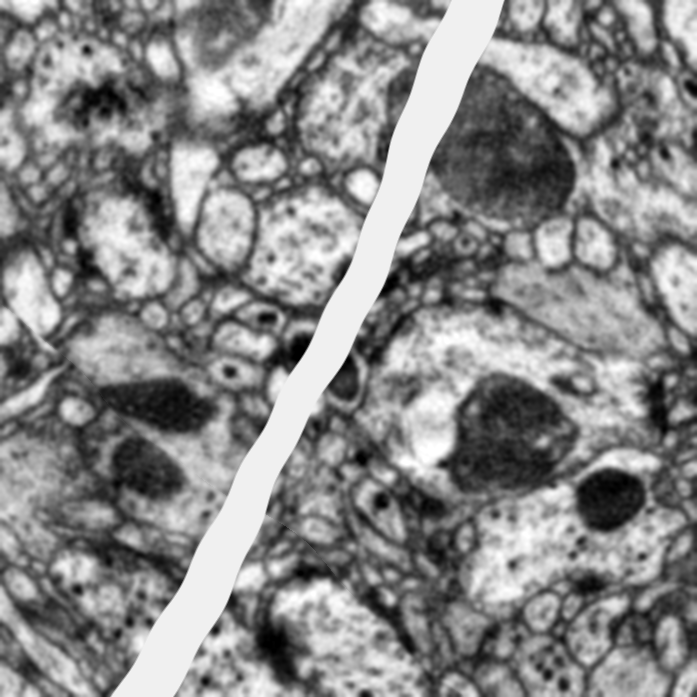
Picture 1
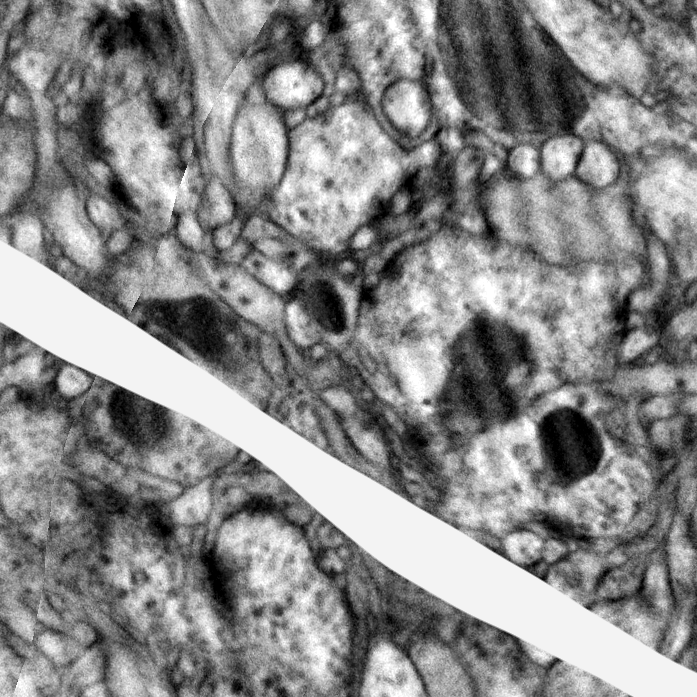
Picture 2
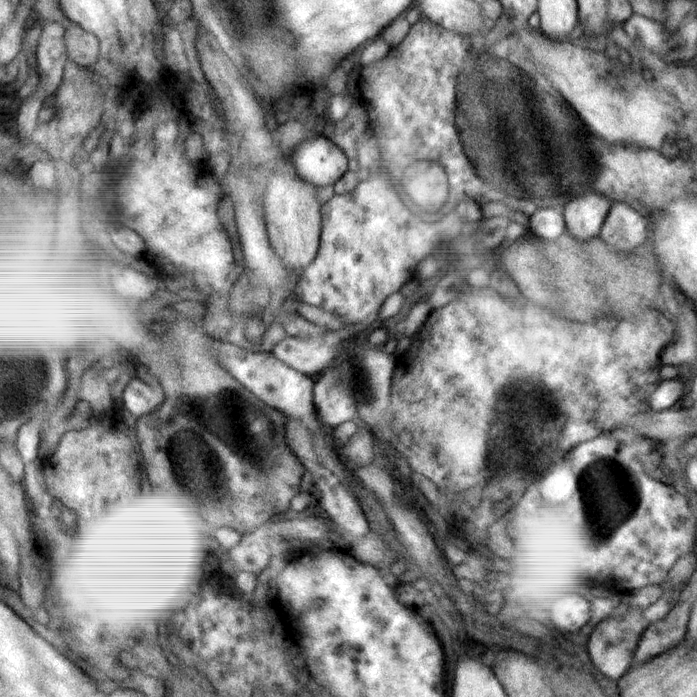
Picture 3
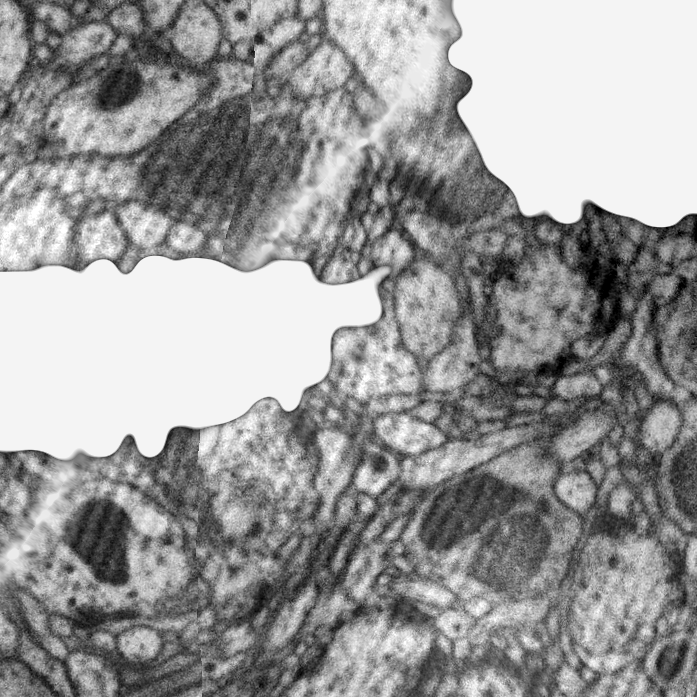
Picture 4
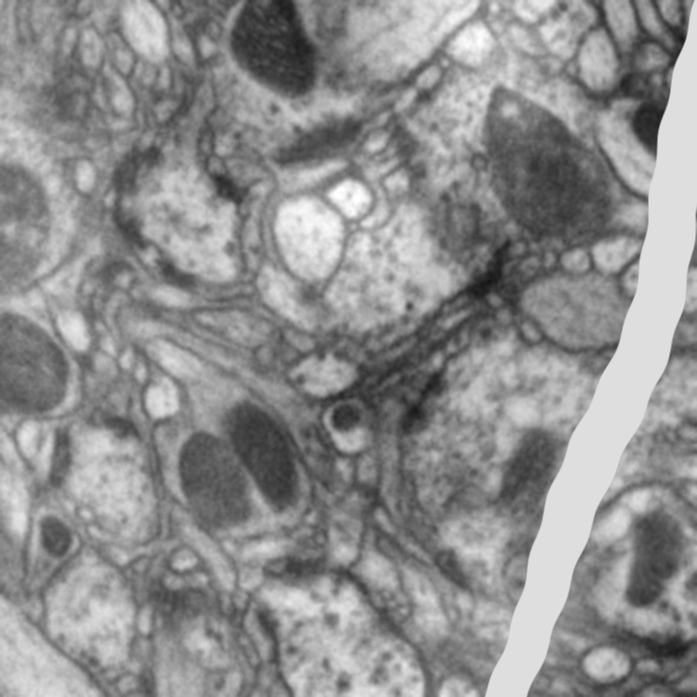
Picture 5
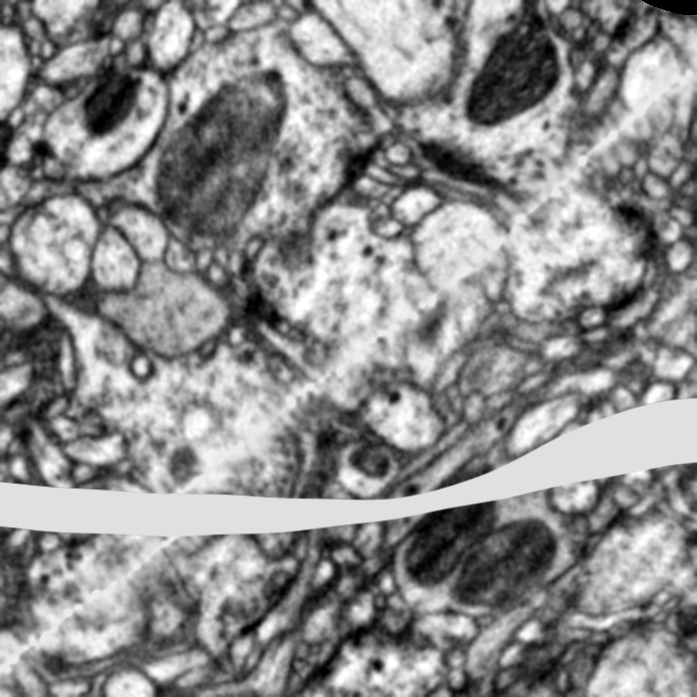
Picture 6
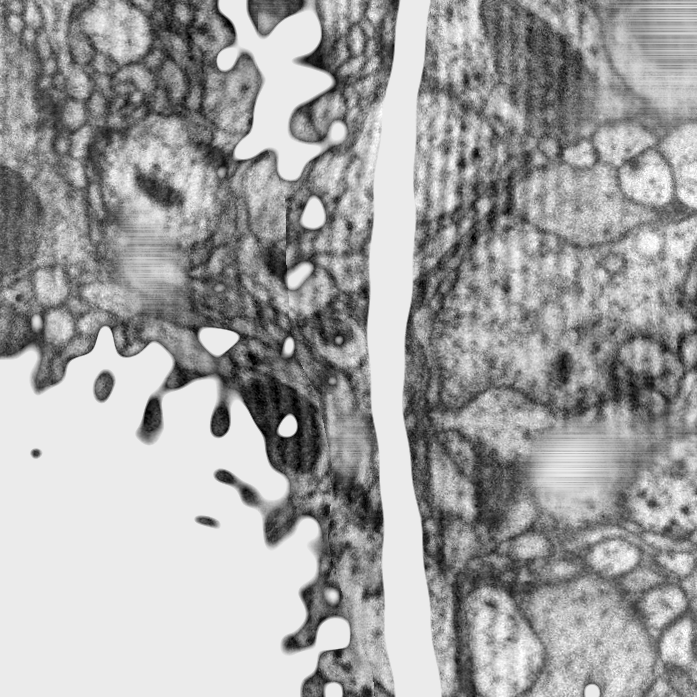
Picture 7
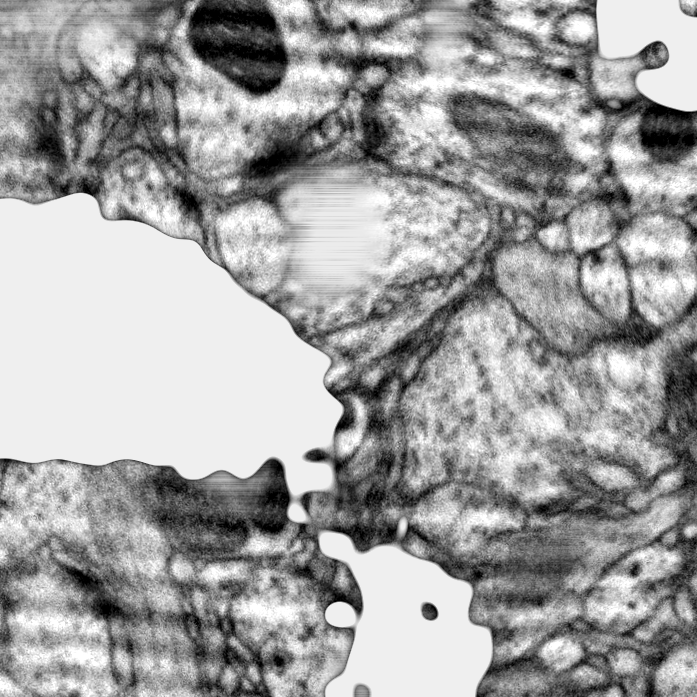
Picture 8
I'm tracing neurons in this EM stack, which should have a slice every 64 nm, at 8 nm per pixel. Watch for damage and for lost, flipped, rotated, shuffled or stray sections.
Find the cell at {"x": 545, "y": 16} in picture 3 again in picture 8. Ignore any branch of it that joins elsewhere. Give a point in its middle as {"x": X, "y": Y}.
{"x": 623, "y": 80}

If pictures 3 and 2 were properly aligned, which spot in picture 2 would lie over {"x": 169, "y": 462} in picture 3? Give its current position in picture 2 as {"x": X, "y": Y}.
{"x": 110, "y": 417}

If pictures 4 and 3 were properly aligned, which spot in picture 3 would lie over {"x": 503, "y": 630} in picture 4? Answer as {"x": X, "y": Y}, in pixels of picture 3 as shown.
{"x": 204, "y": 554}

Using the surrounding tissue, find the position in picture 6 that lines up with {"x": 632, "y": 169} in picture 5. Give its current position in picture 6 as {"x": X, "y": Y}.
{"x": 134, "y": 142}

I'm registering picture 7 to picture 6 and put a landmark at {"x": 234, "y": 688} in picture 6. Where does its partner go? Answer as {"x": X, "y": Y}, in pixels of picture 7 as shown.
{"x": 496, "y": 552}

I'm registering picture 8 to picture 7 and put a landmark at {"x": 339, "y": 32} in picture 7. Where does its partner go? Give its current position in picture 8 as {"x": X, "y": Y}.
{"x": 313, "y": 118}

